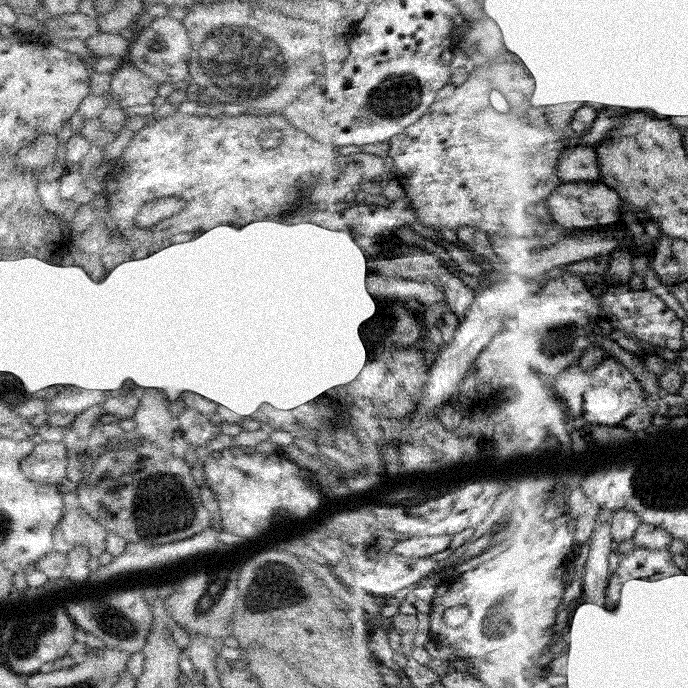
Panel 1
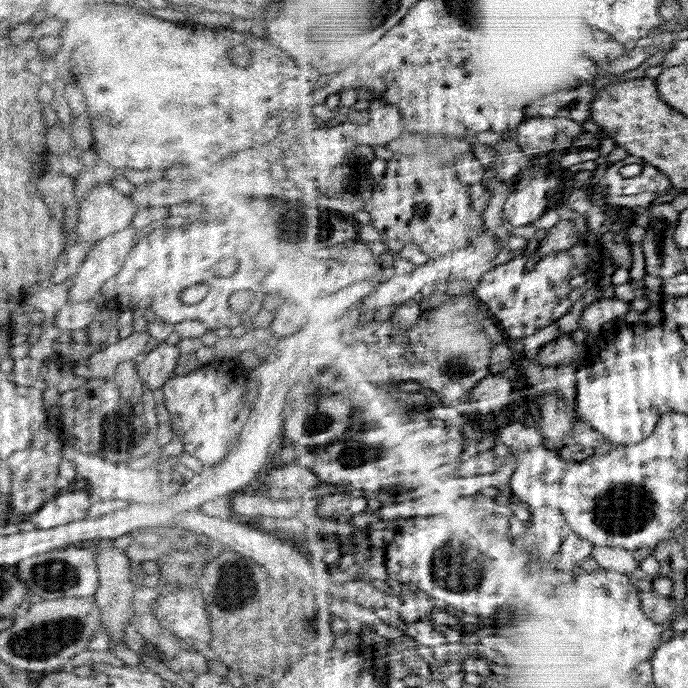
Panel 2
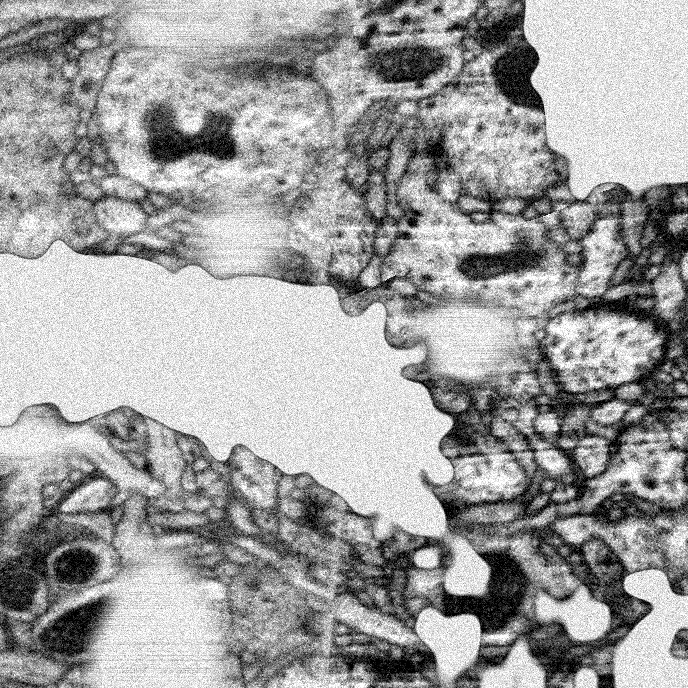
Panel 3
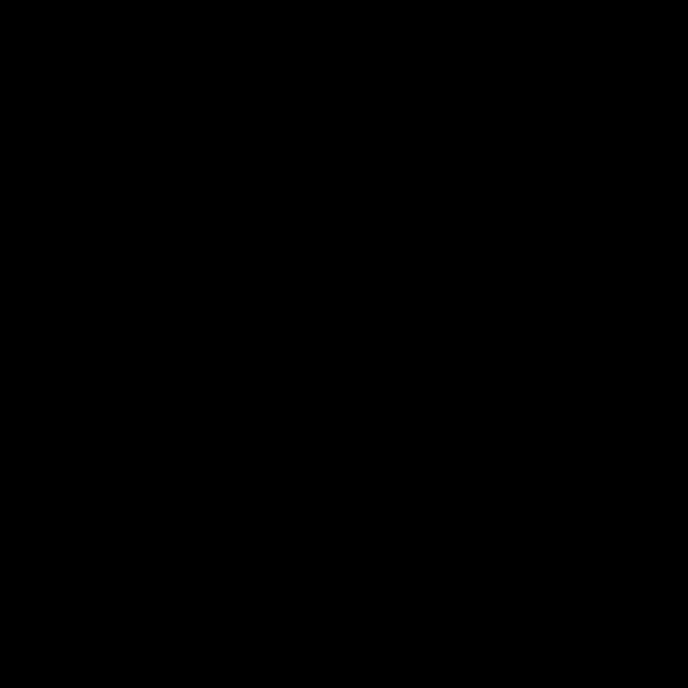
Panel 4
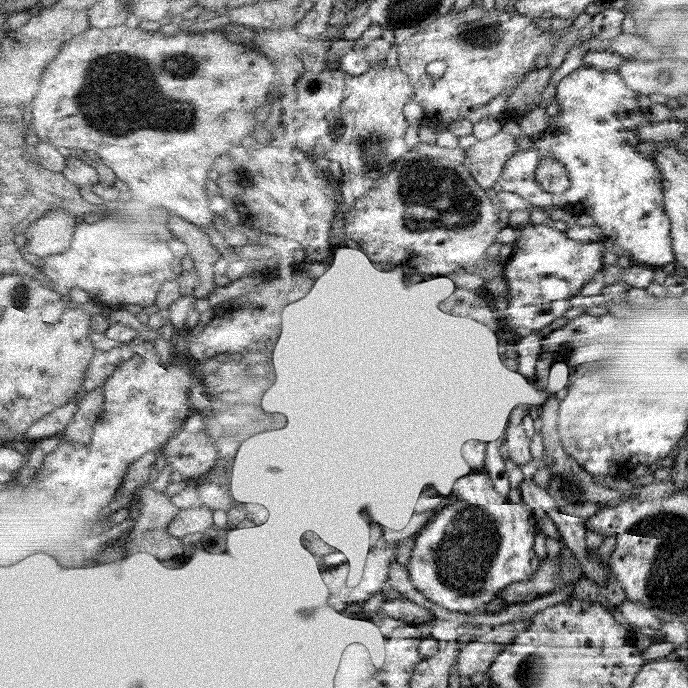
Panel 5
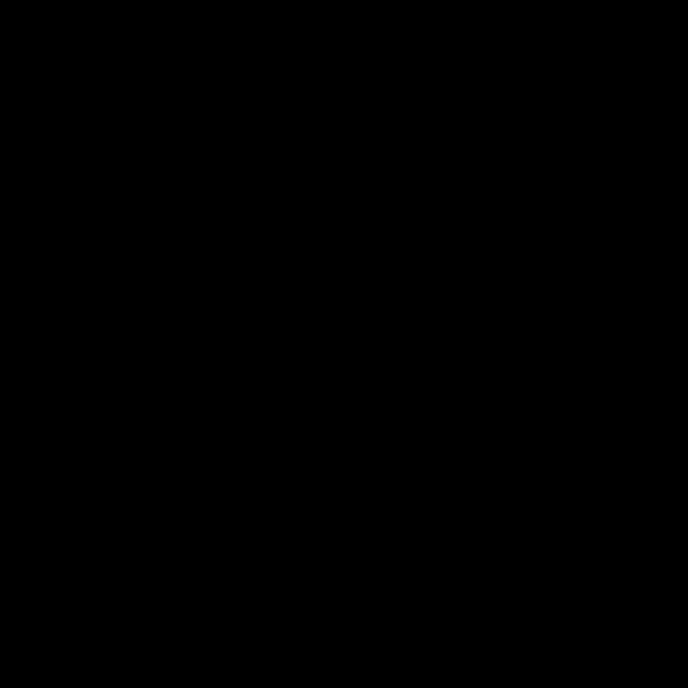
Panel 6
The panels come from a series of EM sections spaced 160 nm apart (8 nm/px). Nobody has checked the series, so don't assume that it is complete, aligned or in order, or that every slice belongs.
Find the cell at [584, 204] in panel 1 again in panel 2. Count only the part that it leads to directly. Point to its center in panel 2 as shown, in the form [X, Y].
[540, 135]

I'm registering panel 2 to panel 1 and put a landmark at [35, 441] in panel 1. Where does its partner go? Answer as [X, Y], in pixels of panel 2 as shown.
[10, 360]

